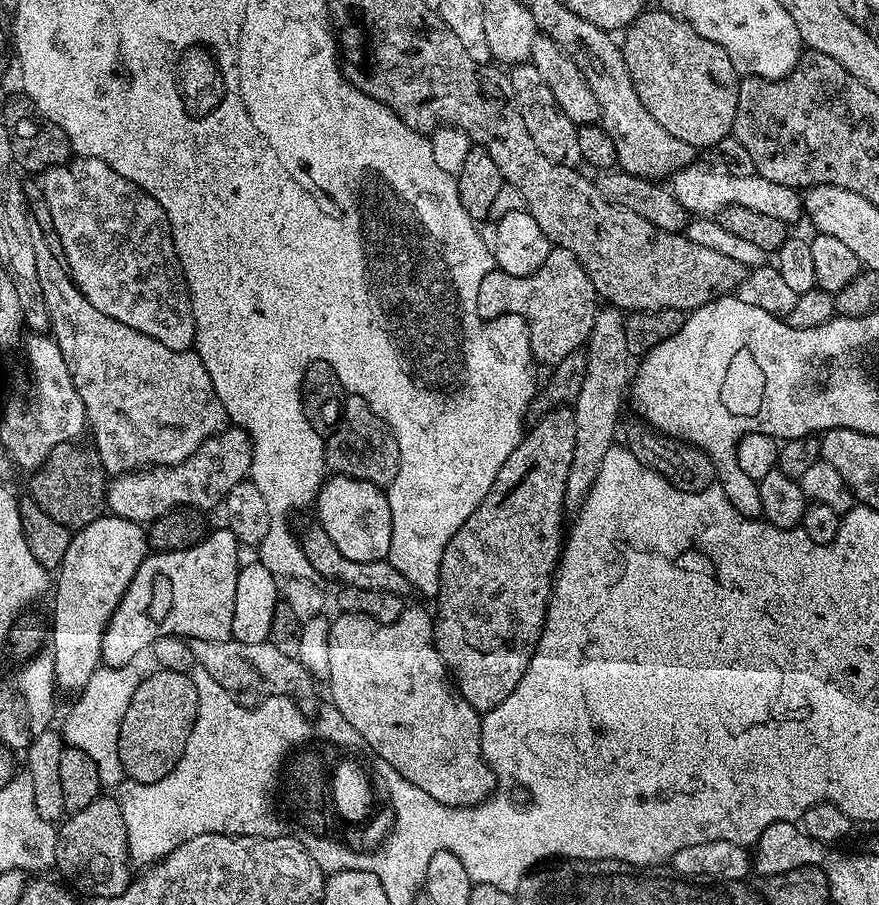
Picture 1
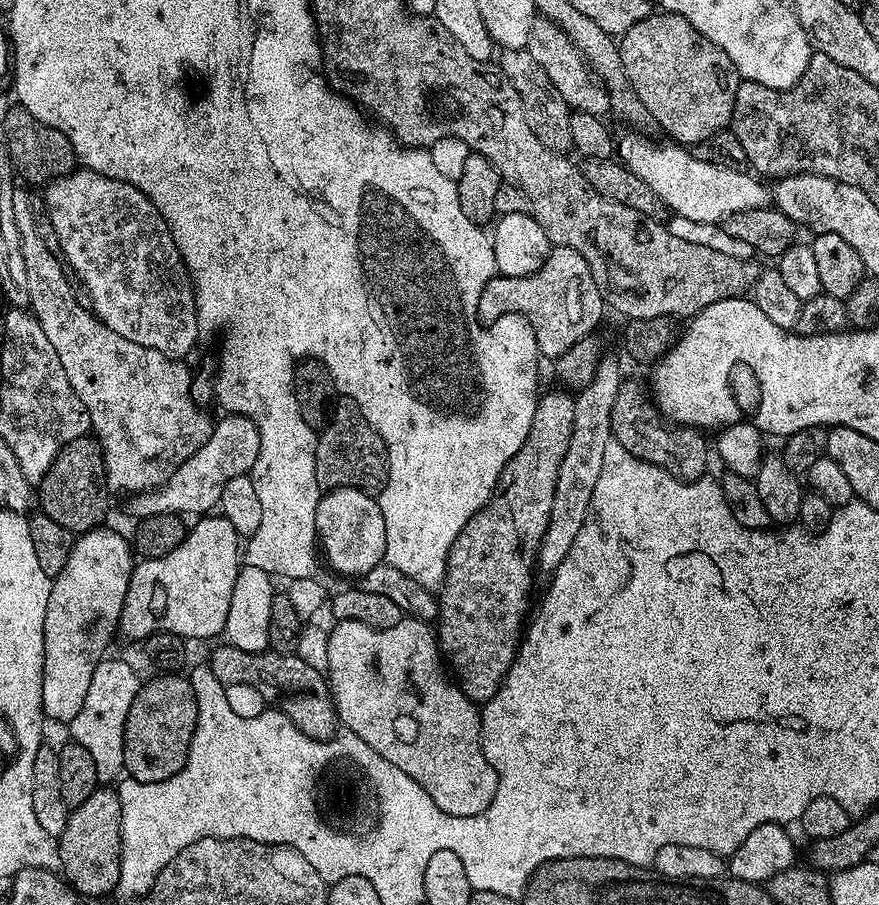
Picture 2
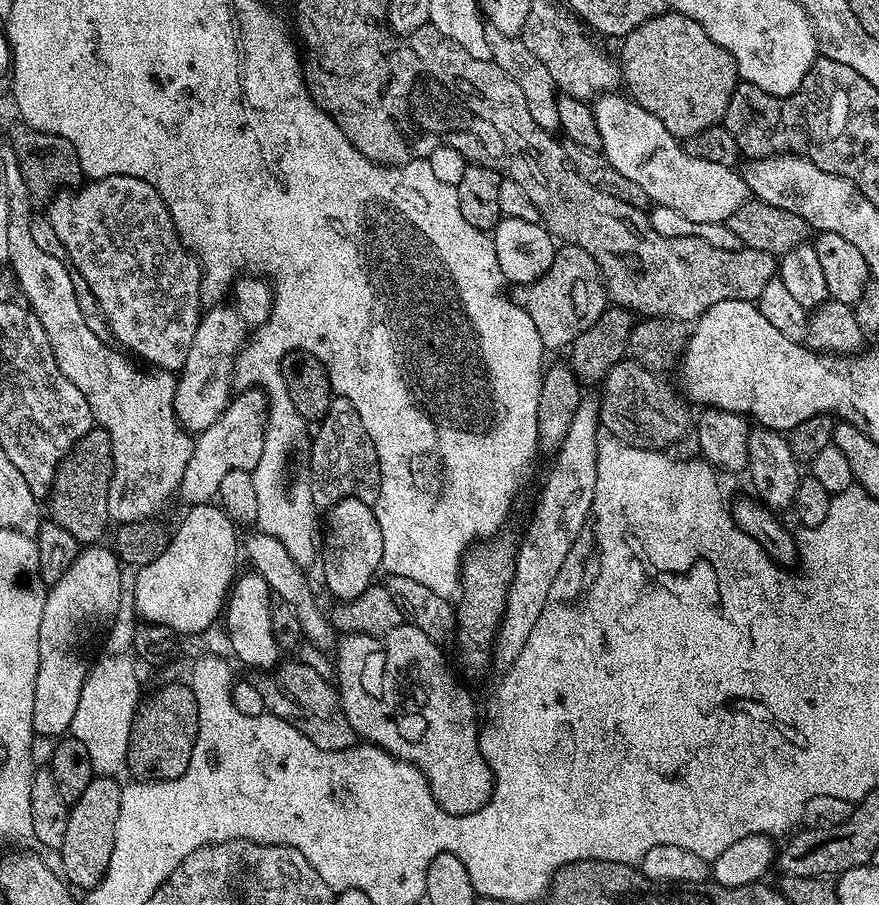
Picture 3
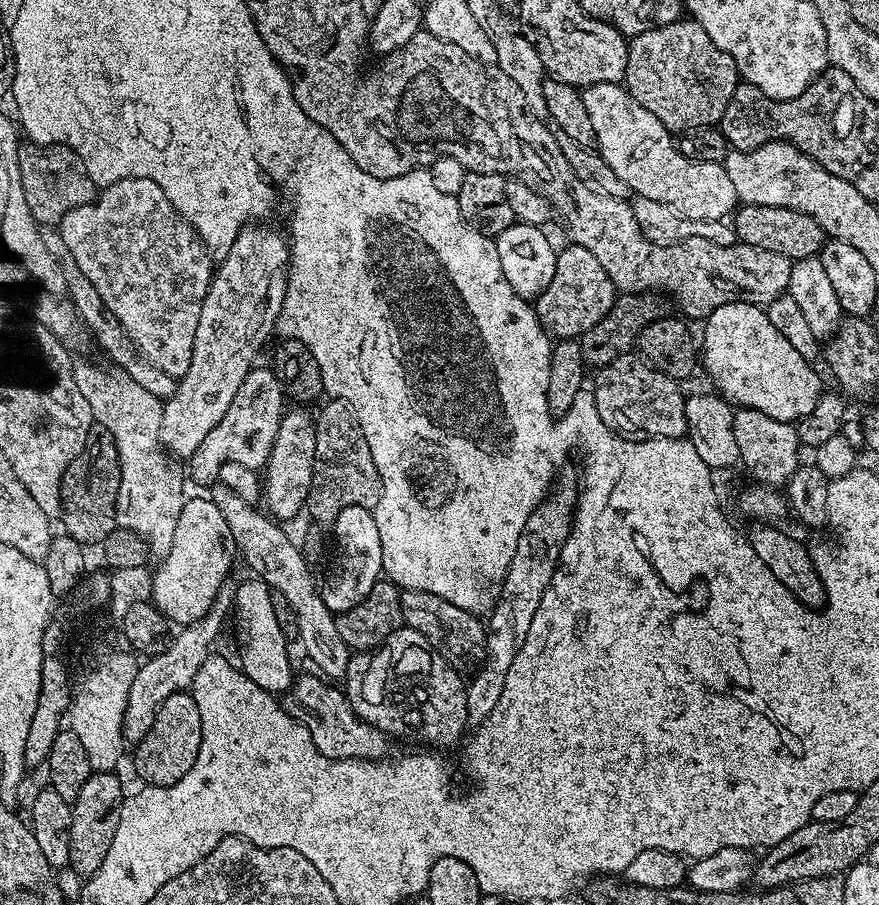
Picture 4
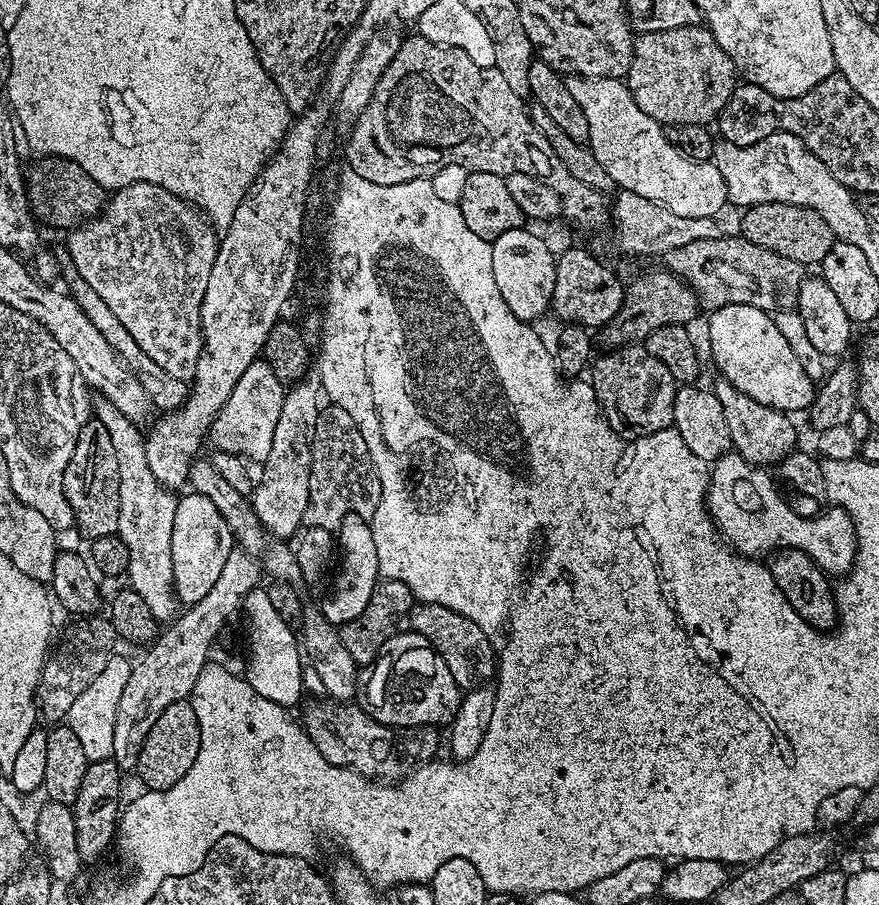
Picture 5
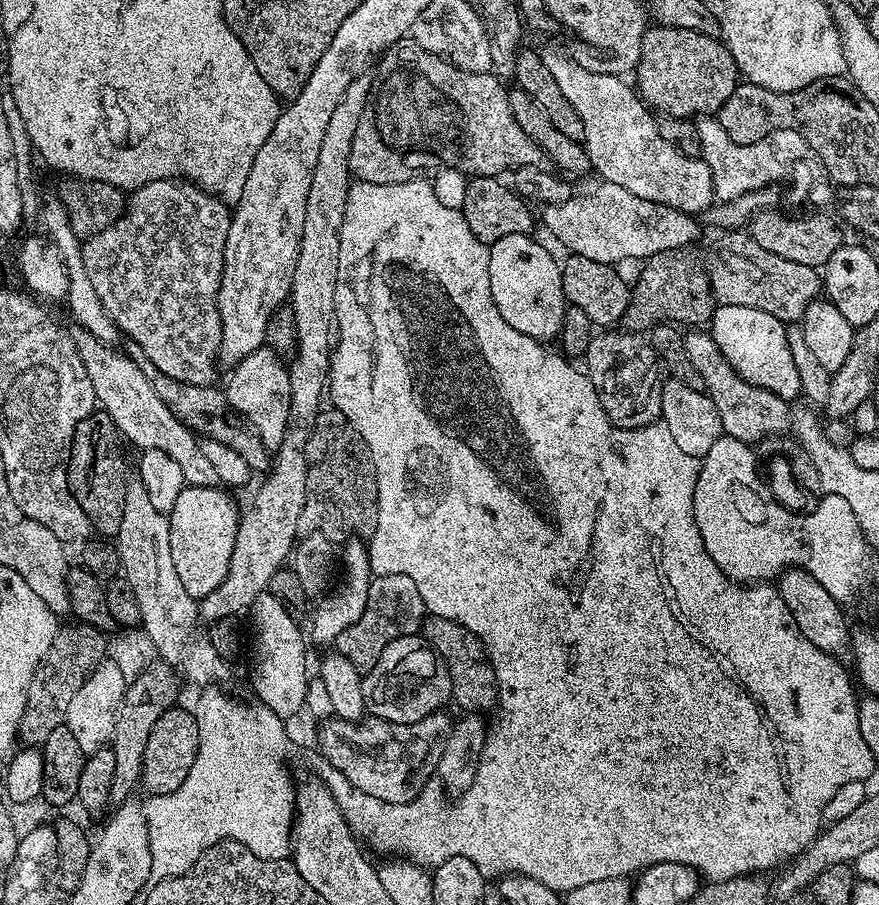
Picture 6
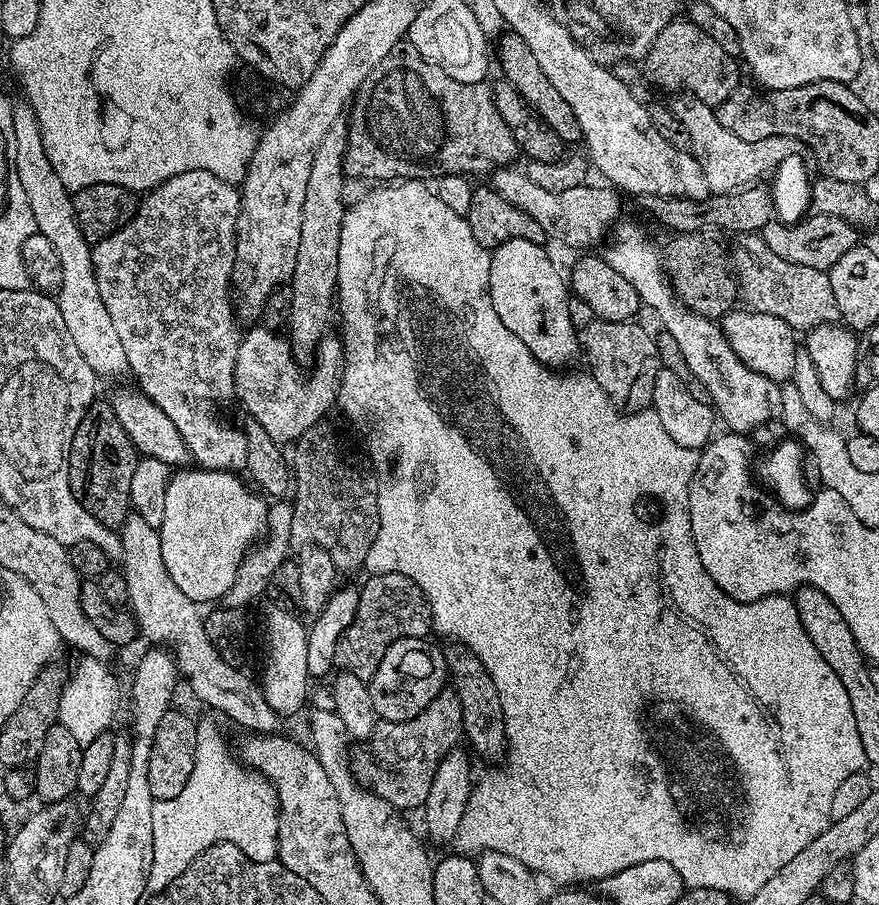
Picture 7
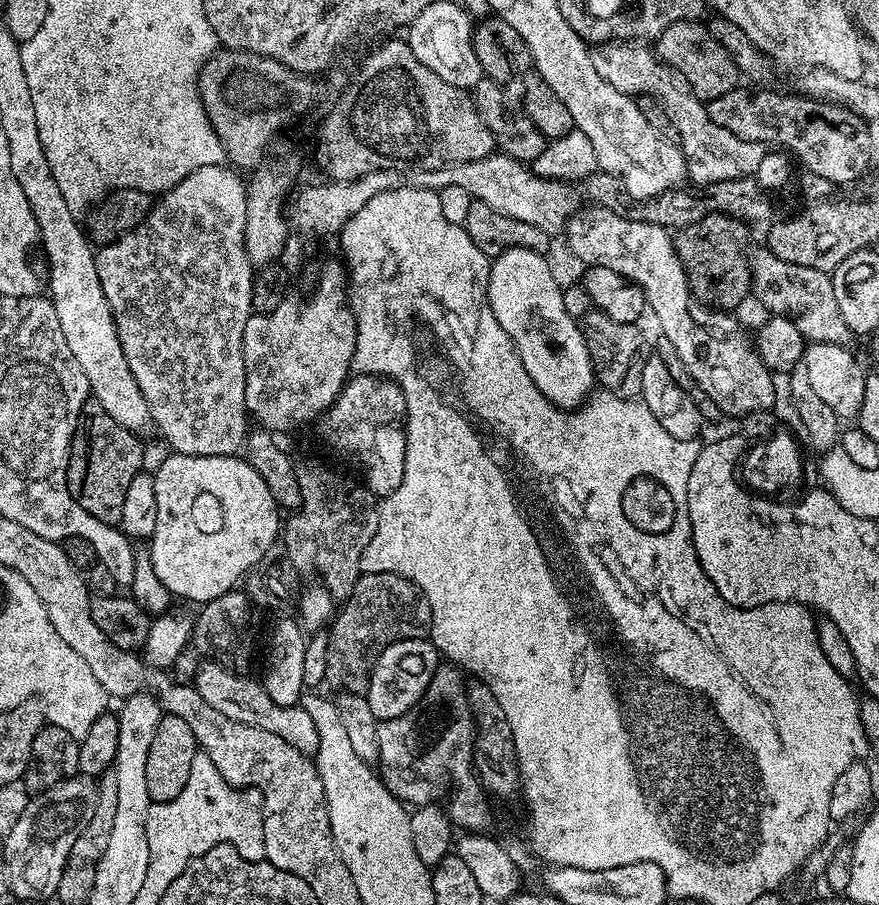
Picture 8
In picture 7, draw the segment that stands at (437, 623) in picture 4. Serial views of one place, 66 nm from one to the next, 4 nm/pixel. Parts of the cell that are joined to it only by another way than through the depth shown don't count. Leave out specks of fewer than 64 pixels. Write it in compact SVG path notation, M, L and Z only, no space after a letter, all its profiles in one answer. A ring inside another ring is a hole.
M461 647L460 652L448 652L446 659L450 673L450 688L460 699L464 715L464 736L472 743L471 751L484 760L505 759L508 750L506 718L502 714L502 698L494 690L494 682L480 661L469 648Z

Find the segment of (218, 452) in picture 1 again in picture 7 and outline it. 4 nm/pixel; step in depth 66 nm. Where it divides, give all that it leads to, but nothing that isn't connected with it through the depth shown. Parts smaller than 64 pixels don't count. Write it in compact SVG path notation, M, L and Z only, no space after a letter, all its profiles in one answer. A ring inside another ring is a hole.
M263 326L249 328L252 329L243 333L240 349L236 355L236 365L234 366L235 399L244 403L245 409L243 411L245 413L254 414L256 420L262 422L266 434L270 434L270 438L274 438L276 444L281 446L291 445L299 440L302 434L306 434L306 430L310 430L310 426L321 423L327 417L324 415L331 410L332 404L334 408L337 403L340 394L340 379L344 373L344 341L337 337L335 340L332 334L325 335L316 350L314 363L310 368L312 373L309 374L307 380L304 377L305 369L296 360L296 353L293 352L287 335Z

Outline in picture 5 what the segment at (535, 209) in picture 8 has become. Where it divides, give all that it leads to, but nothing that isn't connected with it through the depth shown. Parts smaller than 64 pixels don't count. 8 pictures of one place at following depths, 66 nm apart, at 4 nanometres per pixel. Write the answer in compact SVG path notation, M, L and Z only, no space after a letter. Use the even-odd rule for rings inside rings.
M620 190L615 196L616 201L613 199L610 204L610 216L614 224L616 220L616 240L624 252L663 257L670 250L678 250L689 242L713 240L722 234L719 219L682 218L682 214L674 214L674 210L666 210L666 206L650 202L650 198L642 198L642 194L633 192Z

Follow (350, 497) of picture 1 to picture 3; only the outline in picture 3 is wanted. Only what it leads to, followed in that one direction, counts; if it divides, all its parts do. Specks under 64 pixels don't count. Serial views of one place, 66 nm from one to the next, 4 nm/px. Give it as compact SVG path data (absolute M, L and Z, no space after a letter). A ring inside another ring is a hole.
M340 500L327 509L328 521L322 528L328 533L322 536L322 562L324 558L324 584L336 595L337 601L358 598L362 590L373 587L376 571L384 562L382 530L378 526L376 509L367 500Z

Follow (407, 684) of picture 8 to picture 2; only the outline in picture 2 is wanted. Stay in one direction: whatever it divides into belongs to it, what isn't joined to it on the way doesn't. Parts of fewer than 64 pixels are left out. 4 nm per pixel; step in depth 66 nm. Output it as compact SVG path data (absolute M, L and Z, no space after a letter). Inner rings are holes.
M402 618L397 624L389 628L371 628L362 622L354 622L353 620L336 620L333 625L328 633L329 650L327 651L327 657L329 658L329 668L326 673L326 679L328 687L332 690L332 702L336 706L339 723L343 727L345 724L349 728L347 731L351 735L362 738L362 742L366 742L366 746L370 746L370 750L382 754L382 758L386 758L386 762L398 766L398 770L402 770L402 774L410 774L410 778L414 778L414 782L418 782L418 786L422 786L422 790L426 790L426 794L430 794L433 808L442 810L451 816L476 816L479 812L485 811L486 806L490 806L490 802L494 802L500 779L494 770L494 766L490 766L490 762L482 750L480 712L477 705L446 671L445 665L442 663L440 646L433 629L431 632L428 629L431 627L425 621L411 618Z

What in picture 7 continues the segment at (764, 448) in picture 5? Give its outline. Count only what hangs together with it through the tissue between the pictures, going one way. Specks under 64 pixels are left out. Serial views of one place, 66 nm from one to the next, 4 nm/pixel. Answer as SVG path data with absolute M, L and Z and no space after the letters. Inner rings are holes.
M623 224L615 229L616 241L608 249L603 249L603 258L607 264L614 266L614 270L618 270L618 274L622 274L622 278L626 278L626 282L630 282L630 286L634 286L634 290L638 290L641 305L645 309L653 308L656 311L656 316L664 327L663 331L670 338L674 338L674 342L678 342L678 350L682 350L682 358L686 362L691 379L702 382L707 399L722 424L725 424L725 429L728 432L751 434L756 427L777 419L782 406L781 385L750 370L750 366L746 366L746 362L742 362L738 354L734 354L731 342L725 338L724 329L717 321L706 318L702 314L694 314L694 310L690 310L676 297L676 289L668 283L668 273L664 267L661 249L655 248L634 225Z

